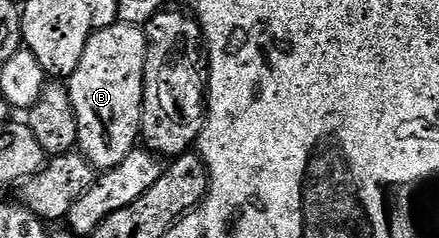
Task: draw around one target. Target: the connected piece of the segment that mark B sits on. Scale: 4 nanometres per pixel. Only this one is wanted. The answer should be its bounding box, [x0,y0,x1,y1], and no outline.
[67,23,147,170]

